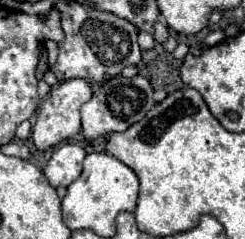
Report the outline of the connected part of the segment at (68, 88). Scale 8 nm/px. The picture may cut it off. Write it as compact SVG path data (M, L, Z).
M74 78L74 80L66 80L66 82L60 82L58 86L54 86L50 90L48 100L40 106L36 124L32 128L32 140L34 140L36 150L38 152L46 152L52 146L60 144L62 140L74 138L80 132L80 108L90 98L92 98L92 90L90 90L90 86L88 86L86 80Z

